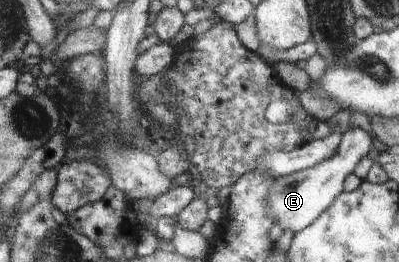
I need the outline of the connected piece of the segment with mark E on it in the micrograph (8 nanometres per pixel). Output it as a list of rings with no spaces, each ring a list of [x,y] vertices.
[[[359,127],[351,128],[344,134],[331,159],[325,159],[315,167],[284,176],[276,176],[275,185],[270,187],[268,196],[271,217],[275,217],[275,224],[281,225],[285,231],[291,229],[293,233],[313,224],[341,195],[347,175],[354,173],[357,163],[369,154],[373,145],[372,139],[373,136],[369,132]]]

